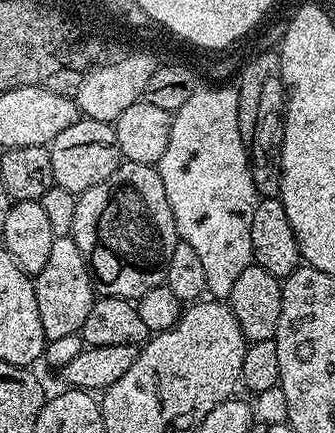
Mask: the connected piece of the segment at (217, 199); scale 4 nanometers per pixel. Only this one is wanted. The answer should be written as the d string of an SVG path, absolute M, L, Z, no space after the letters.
M199 86L192 97L188 97L188 101L184 101L184 105L173 112L168 149L164 149L156 166L164 181L164 193L168 193L168 205L174 214L179 240L196 249L196 257L200 257L200 265L204 265L207 292L215 300L226 301L229 300L232 285L236 285L240 273L244 273L244 269L254 263L252 213L260 196L254 184L255 172L250 171L250 159L246 156L248 145L240 137L237 86L214 86Z

